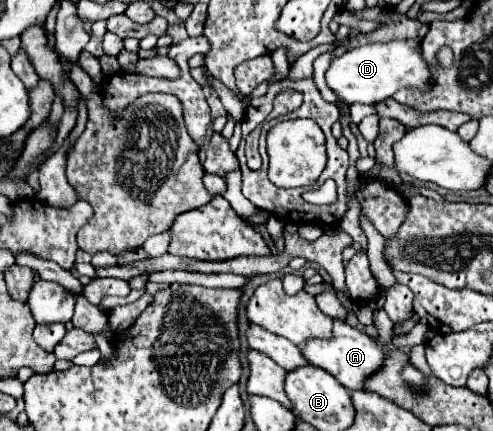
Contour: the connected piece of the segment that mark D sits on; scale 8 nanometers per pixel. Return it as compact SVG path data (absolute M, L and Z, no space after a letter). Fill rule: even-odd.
M389 41L389 43L367 43L337 57L327 69L327 85L337 93L343 103L375 103L391 97L399 89L419 89L421 93L431 89L435 77L429 63L423 59L419 41Z

